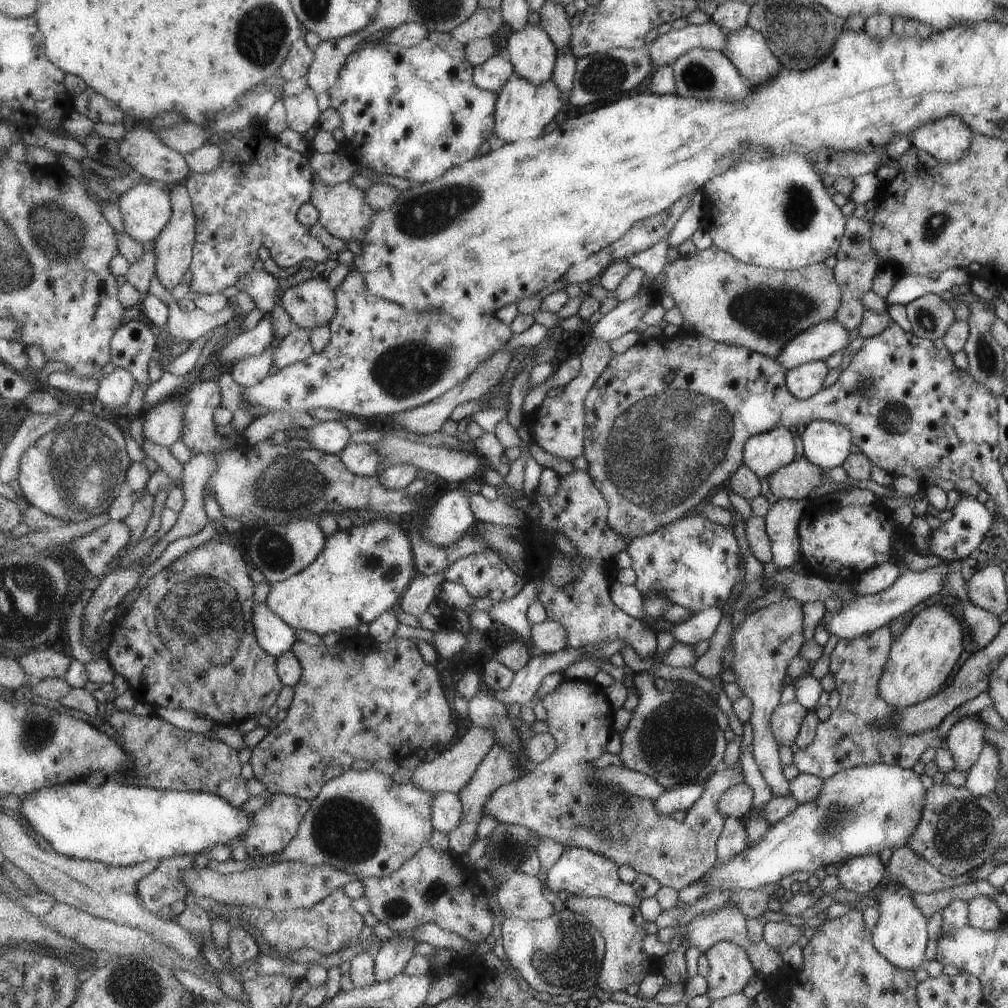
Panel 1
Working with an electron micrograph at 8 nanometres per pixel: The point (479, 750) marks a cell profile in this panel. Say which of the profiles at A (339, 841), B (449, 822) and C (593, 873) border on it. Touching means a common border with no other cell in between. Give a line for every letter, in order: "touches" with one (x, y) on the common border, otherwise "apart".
A: touches (421, 788)
B: touches (447, 790)
C: apart

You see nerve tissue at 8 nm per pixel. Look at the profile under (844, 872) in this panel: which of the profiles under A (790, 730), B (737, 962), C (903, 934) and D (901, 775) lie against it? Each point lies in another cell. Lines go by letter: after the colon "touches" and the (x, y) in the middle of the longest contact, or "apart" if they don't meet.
A: apart
B: apart
C: touches (881, 878)
D: touches (861, 854)

